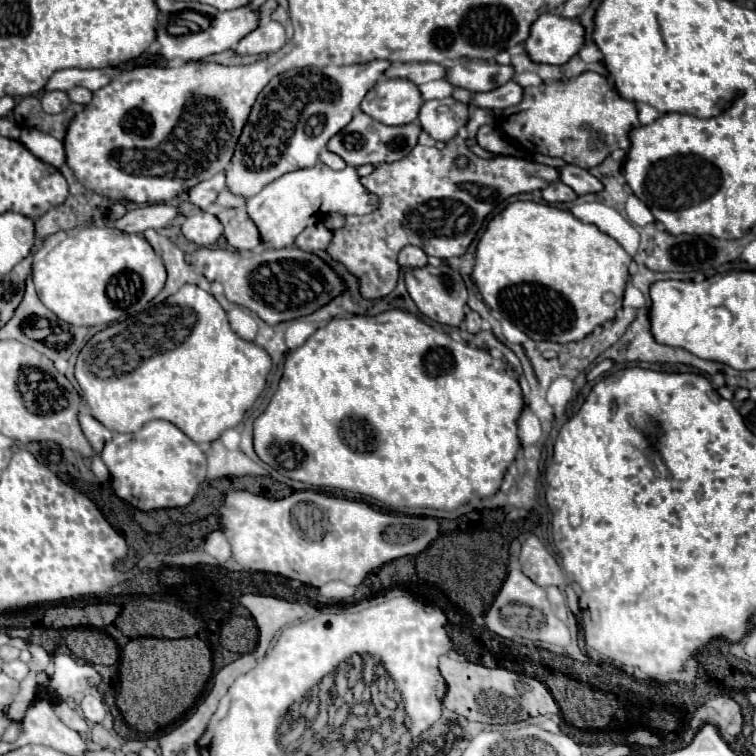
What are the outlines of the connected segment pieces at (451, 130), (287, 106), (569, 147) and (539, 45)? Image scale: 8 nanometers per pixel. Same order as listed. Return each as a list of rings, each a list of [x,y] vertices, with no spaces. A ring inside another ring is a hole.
[[[455,98],[427,100],[421,106],[419,122],[421,122],[421,128],[427,134],[431,134],[435,140],[449,142],[461,128],[461,116],[465,126],[469,120],[469,106],[463,102],[457,102]]]
[[[389,60],[325,68],[309,66],[309,70],[289,70],[273,78],[257,96],[231,166],[227,168],[229,190],[251,198],[275,178],[299,168],[315,166],[319,152],[329,138],[351,122],[363,96],[381,76],[385,76],[389,66]]]
[[[597,72],[525,88],[523,102],[499,112],[495,124],[527,152],[557,156],[567,164],[585,166],[585,170],[601,164],[617,148],[627,150],[629,132],[641,126],[635,102],[621,98],[609,78]]]
[[[547,12],[541,14],[531,26],[527,54],[535,62],[561,66],[581,50],[583,42],[585,28],[577,18],[569,20],[555,12]]]

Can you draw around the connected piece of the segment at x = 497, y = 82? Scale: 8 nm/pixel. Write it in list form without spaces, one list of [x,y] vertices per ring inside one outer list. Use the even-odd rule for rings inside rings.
[[[485,60],[457,62],[447,70],[447,80],[451,84],[465,88],[473,94],[499,88],[501,84],[507,84],[513,76],[515,76],[513,66],[503,66],[503,64],[485,62]]]

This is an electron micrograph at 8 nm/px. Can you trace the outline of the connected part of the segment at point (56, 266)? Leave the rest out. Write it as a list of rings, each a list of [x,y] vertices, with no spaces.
[[[87,226],[87,228],[59,231],[46,240],[46,244],[35,254],[33,261],[33,282],[41,302],[53,314],[57,314],[61,320],[73,326],[101,326],[125,318],[125,312],[127,318],[143,312],[147,304],[163,290],[165,278],[167,272],[161,256],[155,254],[151,244],[143,236],[127,234],[107,226]]]

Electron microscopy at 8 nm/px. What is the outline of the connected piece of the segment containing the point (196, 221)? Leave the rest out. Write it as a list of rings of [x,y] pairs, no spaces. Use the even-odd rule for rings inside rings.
[[[199,212],[185,220],[185,224],[181,226],[181,232],[187,240],[195,242],[197,246],[211,246],[223,234],[223,224],[215,214]]]

